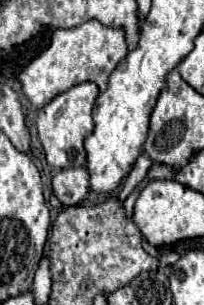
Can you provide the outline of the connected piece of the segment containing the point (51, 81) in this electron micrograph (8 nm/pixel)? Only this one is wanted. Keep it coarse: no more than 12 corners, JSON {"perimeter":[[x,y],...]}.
{"perimeter":[[121,27],[55,29],[19,75],[33,107],[93,81],[127,55]]}

